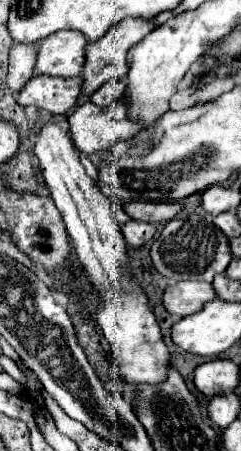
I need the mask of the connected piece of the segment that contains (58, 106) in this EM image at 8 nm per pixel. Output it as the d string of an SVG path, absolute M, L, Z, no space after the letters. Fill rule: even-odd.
M33 76L17 94L21 106L35 106L51 114L67 114L81 94L83 76L75 78L53 78L53 76Z

